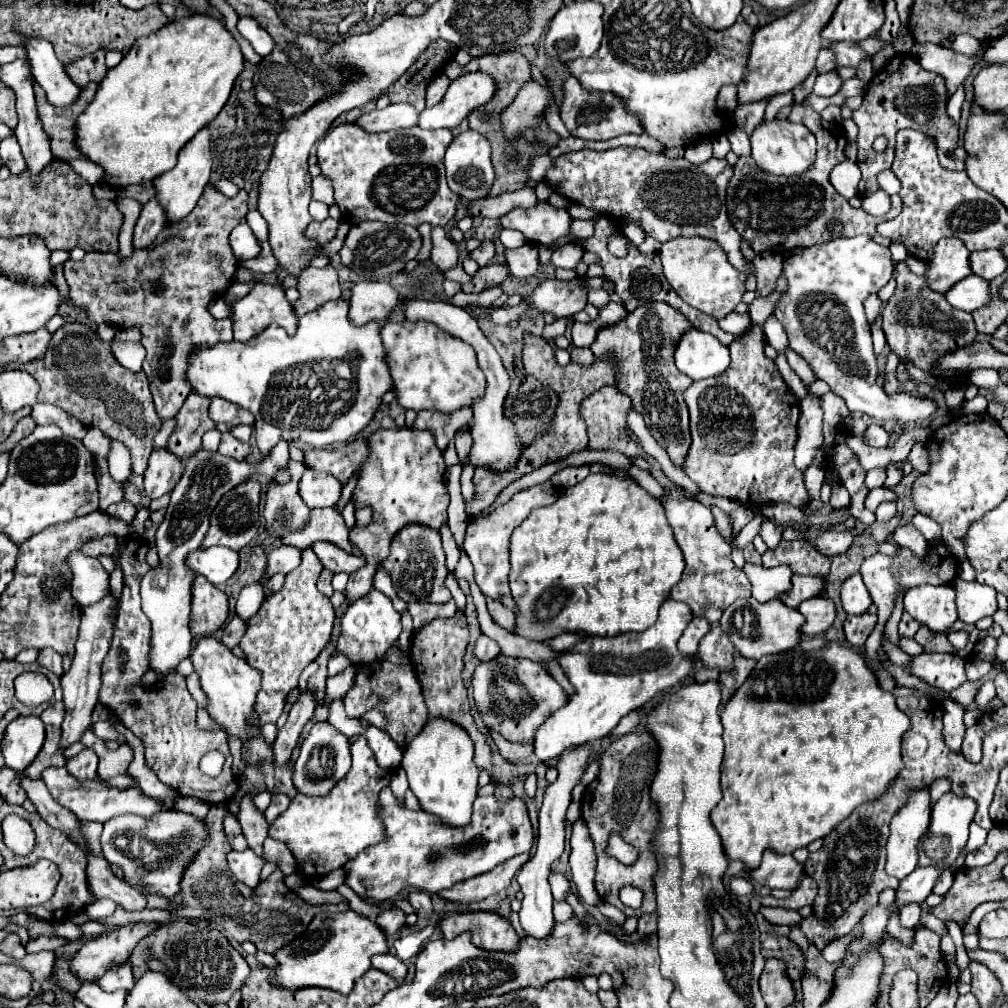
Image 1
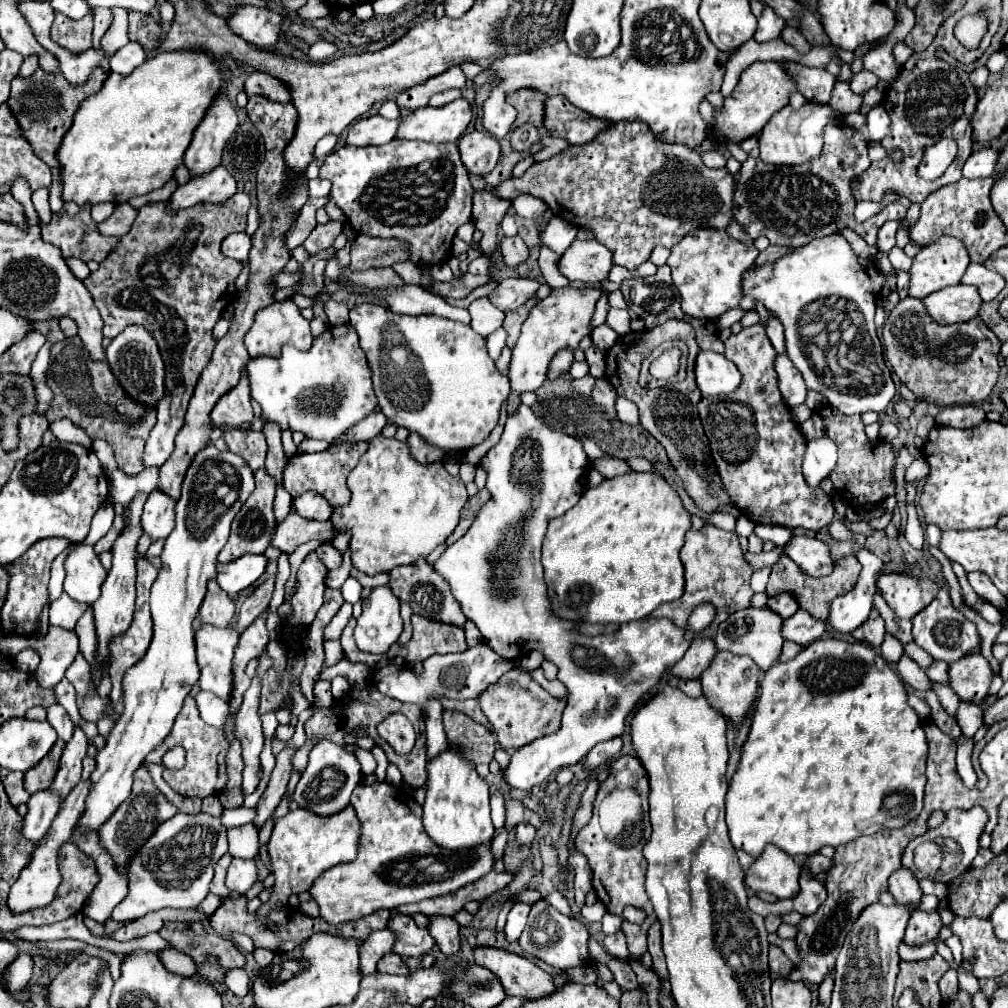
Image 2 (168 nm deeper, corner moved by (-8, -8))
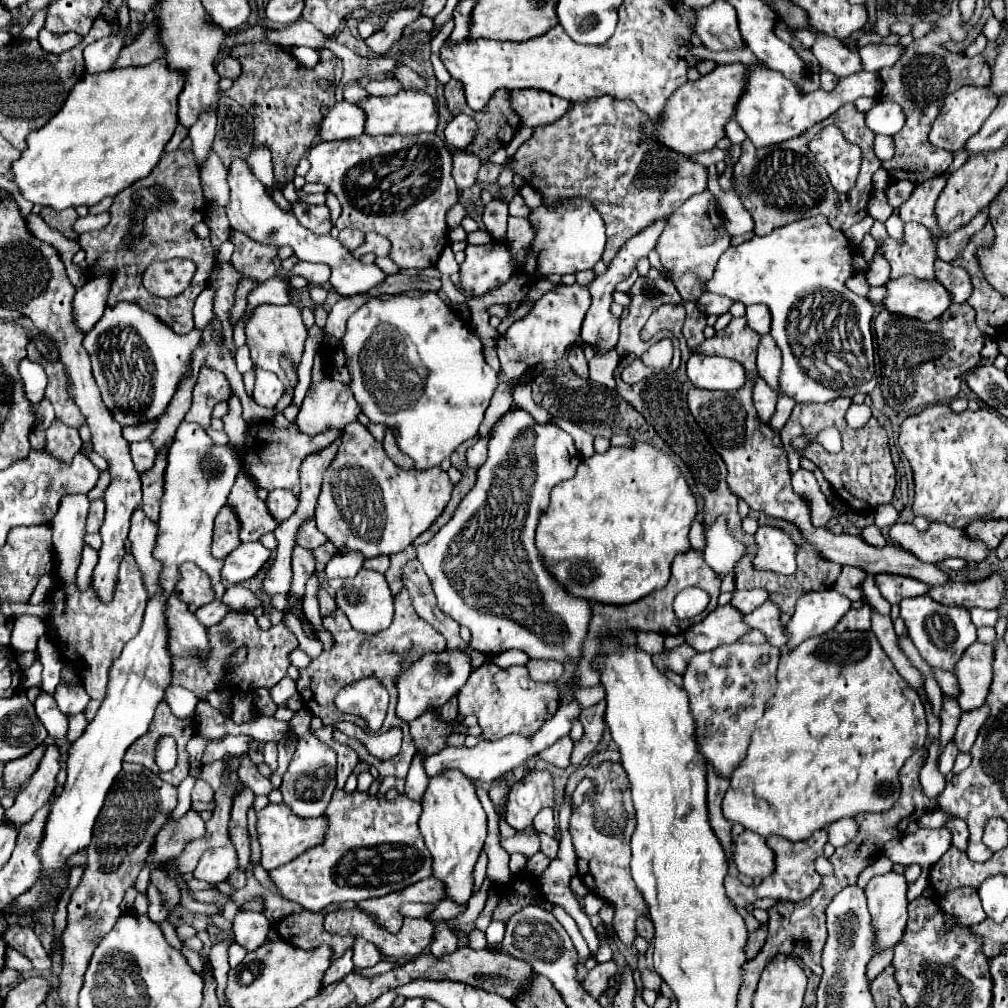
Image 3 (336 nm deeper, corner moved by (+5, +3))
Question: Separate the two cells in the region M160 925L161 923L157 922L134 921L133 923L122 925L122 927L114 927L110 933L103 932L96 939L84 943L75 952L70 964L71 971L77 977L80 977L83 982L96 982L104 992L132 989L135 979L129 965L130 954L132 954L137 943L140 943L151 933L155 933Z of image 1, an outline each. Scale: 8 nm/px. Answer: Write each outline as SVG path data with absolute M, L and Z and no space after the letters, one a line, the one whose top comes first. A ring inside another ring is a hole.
M134 921L122 927L114 927L110 933L103 932L96 939L84 943L78 951L75 952L70 964L70 969L73 973L80 977L83 982L93 983L100 980L104 973L108 972L111 967L120 966L129 961L130 954L135 949L137 943L140 943L144 938L151 933L155 933L156 929L161 925L157 922Z
M129 961L120 966L111 967L104 973L100 980L95 981L104 992L117 991L118 989L129 990L134 987L135 979L131 973Z

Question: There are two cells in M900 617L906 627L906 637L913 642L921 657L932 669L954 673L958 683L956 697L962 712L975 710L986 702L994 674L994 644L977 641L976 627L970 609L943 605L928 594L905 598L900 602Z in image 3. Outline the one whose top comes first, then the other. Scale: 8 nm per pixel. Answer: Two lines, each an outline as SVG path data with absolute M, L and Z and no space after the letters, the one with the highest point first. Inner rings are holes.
M928 594L905 598L900 602L900 617L906 627L906 637L913 642L921 657L932 669L954 673L963 651L977 641L976 627L970 609L964 606L943 605Z
M976 641L963 651L954 669L958 683L956 697L962 712L975 710L986 702L994 674L994 644Z

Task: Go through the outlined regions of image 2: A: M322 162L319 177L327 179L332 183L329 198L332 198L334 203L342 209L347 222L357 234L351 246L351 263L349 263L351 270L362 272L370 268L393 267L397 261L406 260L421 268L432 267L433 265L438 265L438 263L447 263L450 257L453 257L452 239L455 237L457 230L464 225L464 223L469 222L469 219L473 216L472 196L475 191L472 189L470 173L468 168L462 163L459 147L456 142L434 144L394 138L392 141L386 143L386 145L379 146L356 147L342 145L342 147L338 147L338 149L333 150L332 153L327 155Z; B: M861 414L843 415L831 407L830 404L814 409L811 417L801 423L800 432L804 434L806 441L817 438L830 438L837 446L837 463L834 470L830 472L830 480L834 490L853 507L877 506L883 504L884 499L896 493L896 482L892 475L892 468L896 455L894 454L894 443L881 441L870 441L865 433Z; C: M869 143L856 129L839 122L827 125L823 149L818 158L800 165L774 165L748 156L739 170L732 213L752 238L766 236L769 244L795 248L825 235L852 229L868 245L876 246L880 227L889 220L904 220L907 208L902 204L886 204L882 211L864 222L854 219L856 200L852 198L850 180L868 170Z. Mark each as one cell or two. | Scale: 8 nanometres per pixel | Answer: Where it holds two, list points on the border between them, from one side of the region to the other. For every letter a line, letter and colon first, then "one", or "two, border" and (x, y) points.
A: two, border (357, 234), (362, 233), (379, 238), (398, 239), (405, 246), (408, 259)
B: one
C: one

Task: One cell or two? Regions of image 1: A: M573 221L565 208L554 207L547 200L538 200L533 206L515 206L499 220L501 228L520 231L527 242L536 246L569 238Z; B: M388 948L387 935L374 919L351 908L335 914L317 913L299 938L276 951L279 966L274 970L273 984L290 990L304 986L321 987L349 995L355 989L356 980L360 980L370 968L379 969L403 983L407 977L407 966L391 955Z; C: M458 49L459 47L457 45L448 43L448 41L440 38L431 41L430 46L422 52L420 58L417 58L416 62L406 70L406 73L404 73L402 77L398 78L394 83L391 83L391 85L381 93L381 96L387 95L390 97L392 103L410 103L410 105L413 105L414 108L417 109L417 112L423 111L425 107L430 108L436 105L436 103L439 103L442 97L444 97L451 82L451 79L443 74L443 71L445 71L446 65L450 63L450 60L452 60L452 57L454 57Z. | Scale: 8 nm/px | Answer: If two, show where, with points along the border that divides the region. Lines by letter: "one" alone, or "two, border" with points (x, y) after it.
A: one
B: two, border (388, 953), (377, 953), (374, 955), (370, 959), (371, 967)
C: two, border (442, 74), (439, 73), (428, 84), (425, 92), (425, 106)

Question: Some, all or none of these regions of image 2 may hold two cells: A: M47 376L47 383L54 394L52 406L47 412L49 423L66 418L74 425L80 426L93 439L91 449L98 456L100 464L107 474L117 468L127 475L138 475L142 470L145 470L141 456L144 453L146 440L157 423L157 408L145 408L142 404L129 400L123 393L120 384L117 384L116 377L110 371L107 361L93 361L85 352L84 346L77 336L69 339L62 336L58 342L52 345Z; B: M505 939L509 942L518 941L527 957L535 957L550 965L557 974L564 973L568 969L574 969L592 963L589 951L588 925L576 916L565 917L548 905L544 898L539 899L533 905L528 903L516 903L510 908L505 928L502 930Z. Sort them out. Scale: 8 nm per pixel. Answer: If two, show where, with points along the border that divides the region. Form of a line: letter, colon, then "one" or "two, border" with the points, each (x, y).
A: two, border (93, 440), (95, 438), (102, 438), (108, 443), (114, 453), (117, 467)
B: two, border (532, 905), (525, 923), (518, 941)

